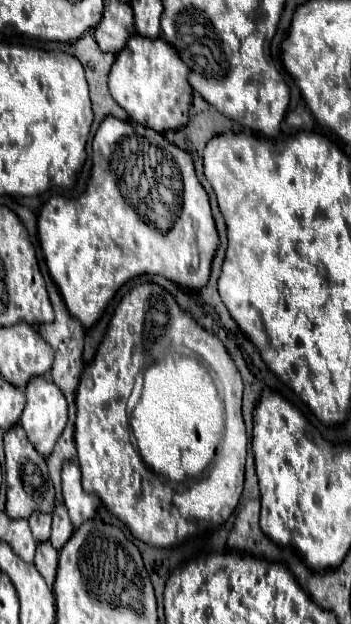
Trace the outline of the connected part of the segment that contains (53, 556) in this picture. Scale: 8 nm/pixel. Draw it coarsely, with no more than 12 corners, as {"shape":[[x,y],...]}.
{"shape":[[51,543],[37,545],[35,567],[53,587],[59,553]]}

